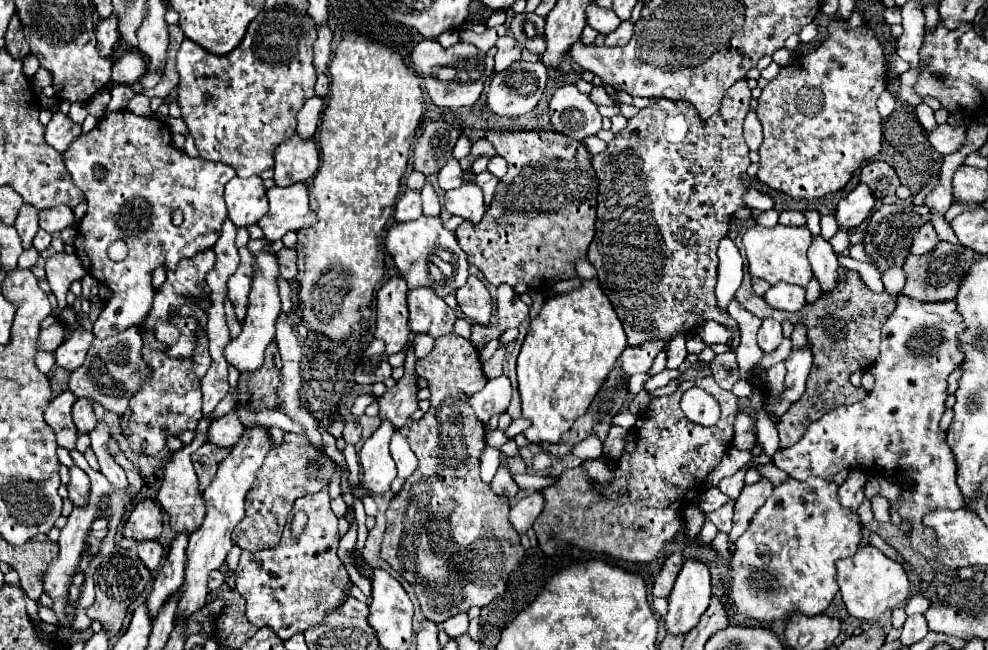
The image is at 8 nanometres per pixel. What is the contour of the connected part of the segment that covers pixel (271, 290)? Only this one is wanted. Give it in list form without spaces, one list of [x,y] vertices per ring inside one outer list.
[[[251,239],[247,247],[253,253],[255,259],[255,275],[251,283],[249,293],[249,305],[247,305],[247,317],[243,321],[241,335],[227,343],[225,347],[225,359],[227,363],[235,365],[239,371],[255,371],[259,365],[263,365],[263,351],[275,337],[275,319],[281,311],[281,297],[279,297],[279,259],[277,253],[271,249],[271,241],[263,239]]]

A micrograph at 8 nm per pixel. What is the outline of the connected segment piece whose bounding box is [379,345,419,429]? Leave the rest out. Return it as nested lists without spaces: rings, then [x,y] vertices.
[[[411,345],[407,349],[405,359],[405,375],[397,381],[393,389],[389,389],[385,395],[379,397],[379,417],[387,419],[395,425],[395,429],[401,429],[405,421],[419,409],[419,385],[417,385],[417,373],[415,373],[415,347]]]

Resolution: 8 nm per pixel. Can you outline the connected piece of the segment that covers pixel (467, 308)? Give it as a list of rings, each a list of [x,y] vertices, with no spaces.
[[[469,275],[467,283],[455,293],[457,303],[461,311],[473,319],[475,323],[487,325],[491,319],[491,297],[483,281],[479,281],[475,275]]]

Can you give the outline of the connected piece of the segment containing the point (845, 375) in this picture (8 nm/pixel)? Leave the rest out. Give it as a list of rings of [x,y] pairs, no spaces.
[[[744,263],[743,283],[735,293],[735,299],[759,319],[775,317],[781,323],[789,319],[793,321],[793,325],[797,323],[807,325],[807,337],[813,349],[813,375],[809,375],[807,379],[807,389],[803,397],[795,405],[791,405],[791,409],[787,409],[787,413],[781,417],[777,425],[781,447],[795,445],[795,441],[803,437],[807,425],[811,421],[817,421],[831,409],[863,401],[867,391],[863,387],[853,387],[849,381],[849,375],[857,369],[865,371],[869,365],[875,363],[879,355],[881,325],[889,317],[889,313],[895,309],[895,301],[887,291],[883,293],[871,291],[857,271],[849,271],[847,279],[839,283],[835,291],[827,293],[827,297],[819,297],[811,307],[805,305],[797,313],[787,313],[787,311],[771,309],[759,295],[751,291],[751,275],[749,275],[747,263]]]

